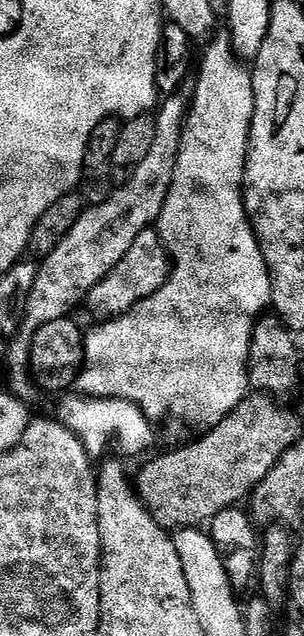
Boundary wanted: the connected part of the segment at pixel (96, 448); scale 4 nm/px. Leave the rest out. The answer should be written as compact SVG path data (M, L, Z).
M68 394L61 400L64 401L60 404L58 419L78 437L89 456L93 458L107 457L109 455L108 447L111 444L117 444L120 447L119 455L124 458L140 455L143 457L153 451L151 448L156 444L156 432L152 429L155 428L153 421L148 419L148 415L137 404L115 398L94 400L79 394Z

